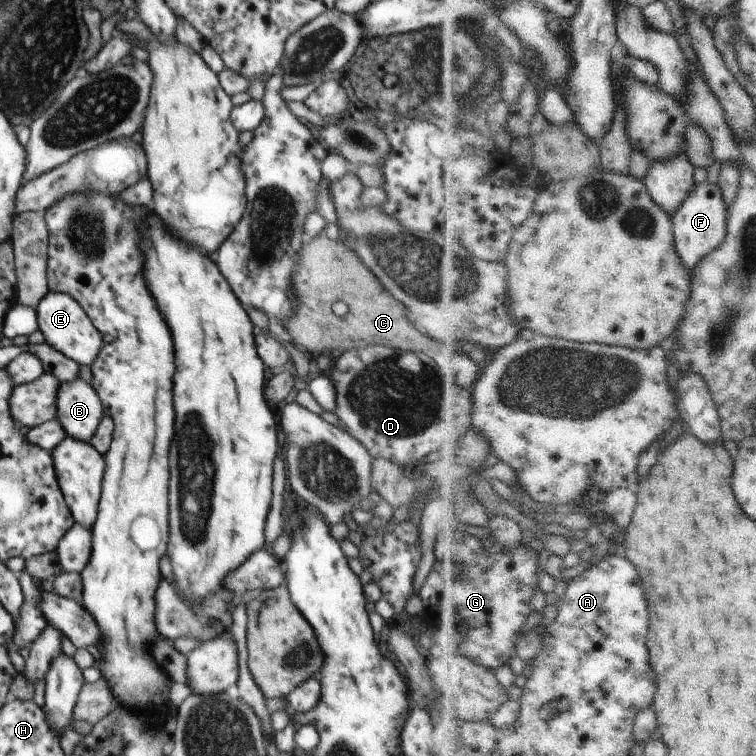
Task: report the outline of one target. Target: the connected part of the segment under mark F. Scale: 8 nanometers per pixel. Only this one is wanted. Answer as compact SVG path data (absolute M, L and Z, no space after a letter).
M710 180L696 185L696 190L690 194L686 204L673 216L675 233L677 234L678 254L682 255L688 270L693 270L710 256L717 248L726 242L729 236L729 210L726 206L724 189L719 183Z

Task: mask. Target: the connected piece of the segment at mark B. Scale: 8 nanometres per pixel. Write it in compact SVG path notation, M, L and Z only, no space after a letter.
M76 378L72 382L62 382L56 400L58 422L66 434L76 440L90 443L98 428L104 408L100 396L92 385Z

